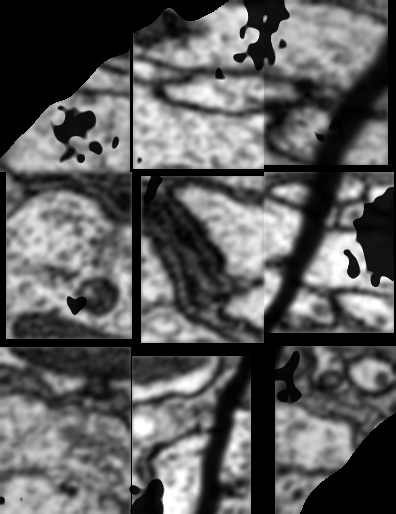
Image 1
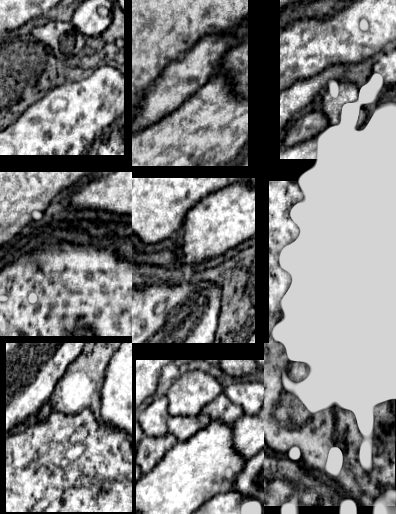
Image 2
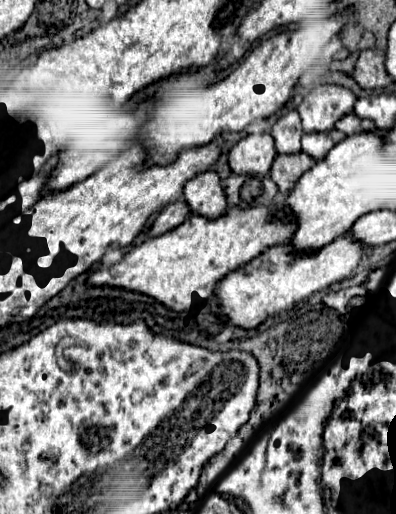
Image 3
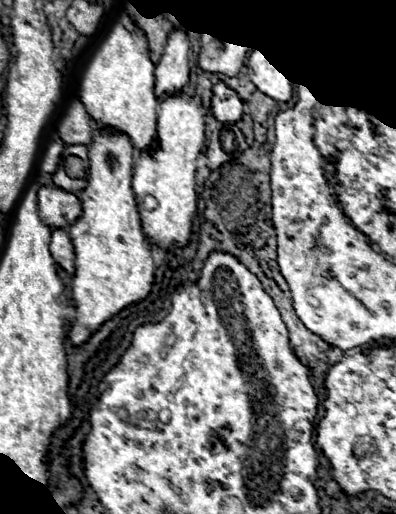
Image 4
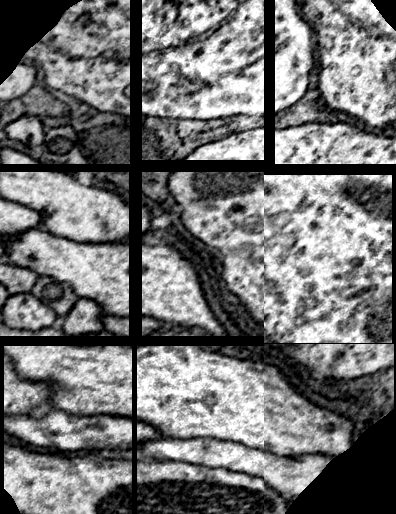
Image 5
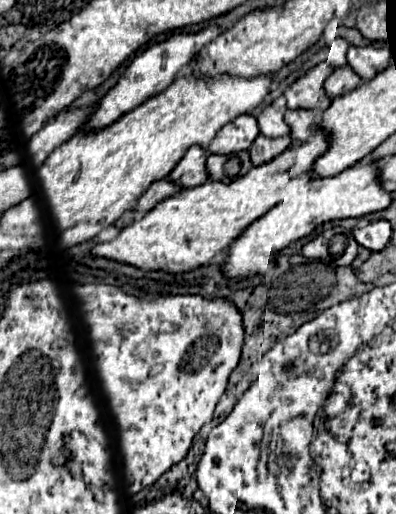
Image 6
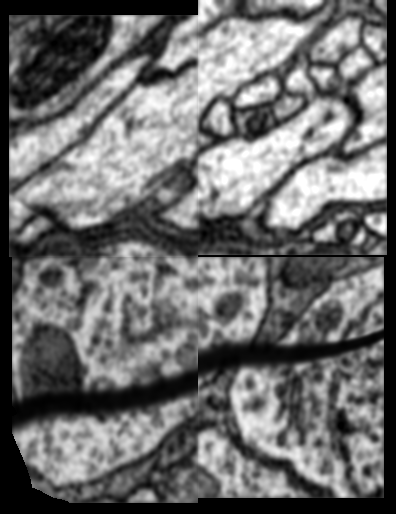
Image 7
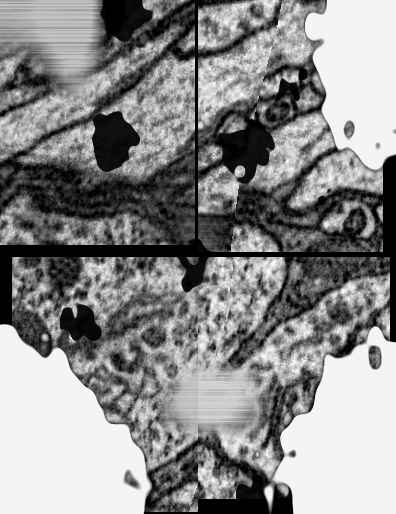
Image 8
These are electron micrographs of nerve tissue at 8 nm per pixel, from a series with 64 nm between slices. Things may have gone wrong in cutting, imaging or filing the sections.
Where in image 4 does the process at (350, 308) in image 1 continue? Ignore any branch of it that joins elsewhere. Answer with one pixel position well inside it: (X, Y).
(173, 72)

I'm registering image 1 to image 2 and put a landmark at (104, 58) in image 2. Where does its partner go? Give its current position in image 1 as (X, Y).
(355, 414)

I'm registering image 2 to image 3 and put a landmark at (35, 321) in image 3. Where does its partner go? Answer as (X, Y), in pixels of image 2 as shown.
(25, 230)

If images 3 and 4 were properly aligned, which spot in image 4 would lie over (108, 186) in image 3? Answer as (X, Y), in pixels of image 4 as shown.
(0, 288)

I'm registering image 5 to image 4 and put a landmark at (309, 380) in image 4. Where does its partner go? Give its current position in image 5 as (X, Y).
(328, 124)

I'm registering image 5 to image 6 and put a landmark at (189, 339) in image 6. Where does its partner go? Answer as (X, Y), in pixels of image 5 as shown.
(209, 199)

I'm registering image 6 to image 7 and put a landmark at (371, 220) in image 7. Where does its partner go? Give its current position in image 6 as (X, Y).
(361, 227)

